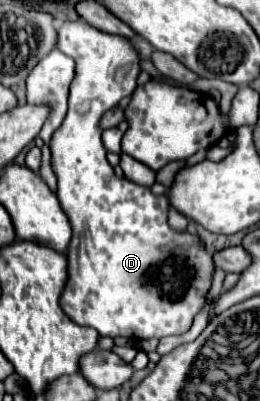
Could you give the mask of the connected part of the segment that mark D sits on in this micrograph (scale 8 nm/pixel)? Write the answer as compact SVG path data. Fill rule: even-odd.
M64 21L58 29L58 49L76 61L76 77L70 85L70 103L64 123L54 131L50 141L52 171L58 179L58 201L66 213L72 239L66 251L68 279L60 295L64 313L86 327L94 327L100 335L128 337L128 339L162 339L166 335L180 335L190 329L194 315L202 309L204 297L210 289L214 265L212 255L206 253L204 243L190 233L178 233L168 225L168 199L166 195L152 195L148 187L136 185L126 177L116 177L106 161L102 145L102 129L98 127L104 111L116 107L120 99L132 95L140 75L140 57L130 39L110 35L94 29L84 21ZM120 67L130 67L122 81L116 81Z

